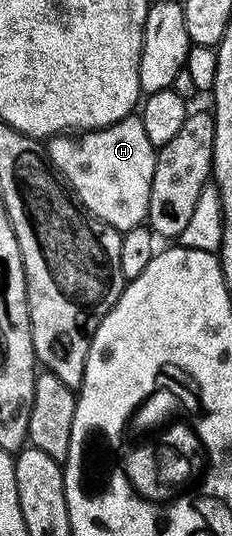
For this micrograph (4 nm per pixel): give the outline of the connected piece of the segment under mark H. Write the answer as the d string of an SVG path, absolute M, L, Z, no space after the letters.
M130 115L114 125L91 129L80 135L58 135L47 141L53 168L65 178L73 196L103 223L118 231L133 229L149 216L151 175L155 175L157 149L147 139L140 116Z

